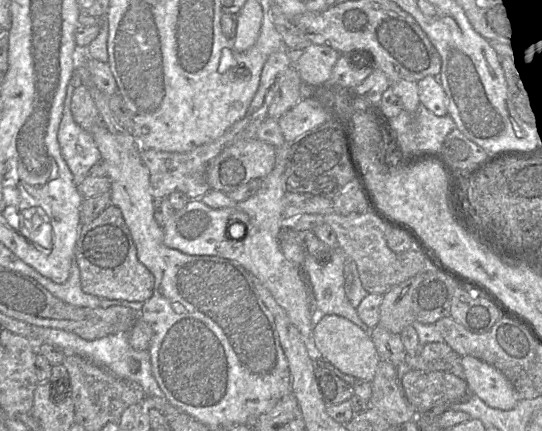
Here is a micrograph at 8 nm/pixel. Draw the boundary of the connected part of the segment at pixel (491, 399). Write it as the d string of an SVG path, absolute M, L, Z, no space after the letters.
M462 356L461 363L469 391L489 407L507 411L520 401L512 384L494 366L472 356Z

